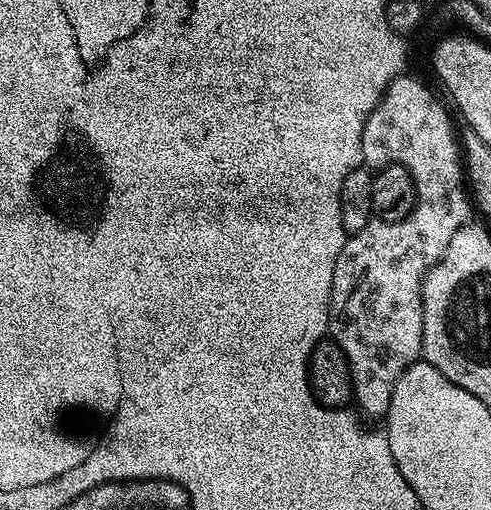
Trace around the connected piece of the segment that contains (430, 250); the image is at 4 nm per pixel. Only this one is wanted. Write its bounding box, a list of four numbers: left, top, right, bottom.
[328,74,472,420]

